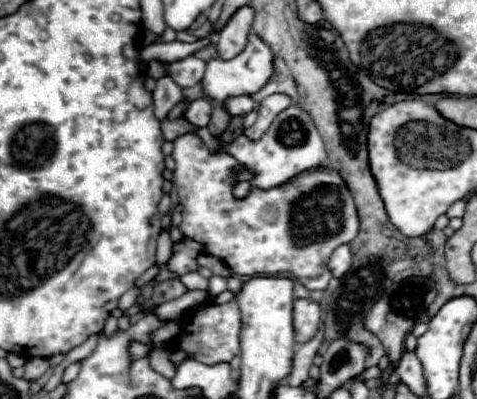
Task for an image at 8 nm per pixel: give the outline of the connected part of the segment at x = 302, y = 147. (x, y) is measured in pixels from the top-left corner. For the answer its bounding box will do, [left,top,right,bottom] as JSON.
[225,104,327,198]

